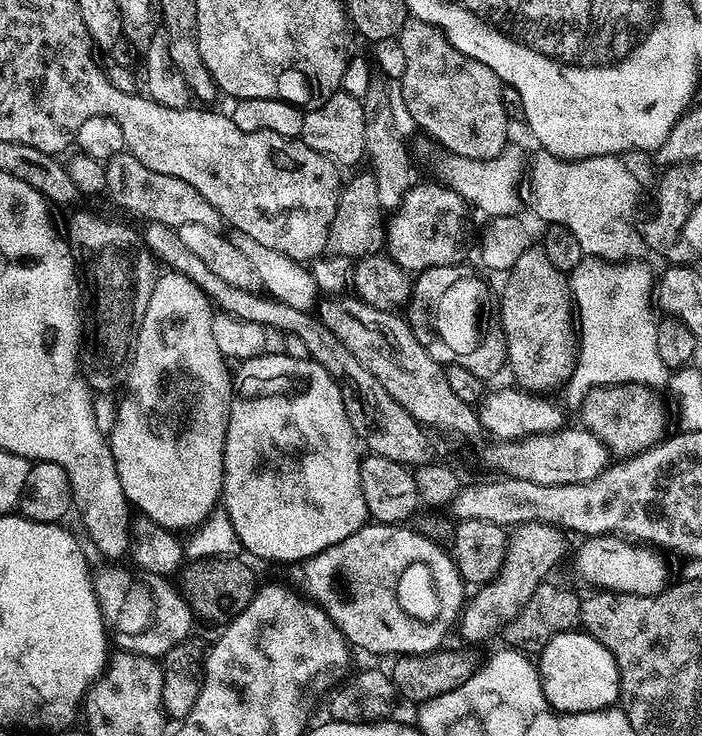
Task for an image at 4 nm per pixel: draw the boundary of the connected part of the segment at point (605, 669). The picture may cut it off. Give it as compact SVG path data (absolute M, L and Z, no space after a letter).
M583 630L560 633L538 654L540 685L549 708L561 714L600 712L620 698L620 671L612 652Z

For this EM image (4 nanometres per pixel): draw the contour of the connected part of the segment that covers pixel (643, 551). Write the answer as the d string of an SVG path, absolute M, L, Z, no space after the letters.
M620 534L589 536L583 543L576 552L576 572L586 583L593 584L593 589L655 596L666 587L668 568L651 547Z

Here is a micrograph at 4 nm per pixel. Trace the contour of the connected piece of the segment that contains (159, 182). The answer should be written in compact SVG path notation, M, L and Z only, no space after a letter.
M127 150L116 155L114 158L105 163L106 188L107 195L111 195L113 200L124 209L142 217L142 220L149 223L162 225L170 225L176 229L183 225L200 225L207 226L210 229L219 229L222 221L220 215L206 198L202 197L194 186L186 182L185 179L174 178L173 175L159 174L157 171L152 171L148 167L142 165L142 162L129 154Z

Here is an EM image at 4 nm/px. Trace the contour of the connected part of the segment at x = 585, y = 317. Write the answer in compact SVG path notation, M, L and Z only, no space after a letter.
M584 258L570 272L570 283L572 285L572 296L575 309L578 311L578 357L576 359L576 369L571 379L566 385L568 400L573 406L579 406L584 403L584 396L591 388L598 388L605 384L646 384L649 387L660 388L661 385L667 385L670 380L670 369L658 358L658 338L656 337L656 325L658 323L657 313L654 311L654 276L644 264L640 262L617 262L614 260L605 260L601 258Z

